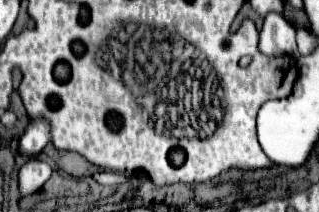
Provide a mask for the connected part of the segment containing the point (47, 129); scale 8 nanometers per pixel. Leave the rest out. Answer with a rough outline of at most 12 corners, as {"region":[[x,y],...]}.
{"region":[[31,119],[19,139],[23,155],[51,143],[51,123]]}

